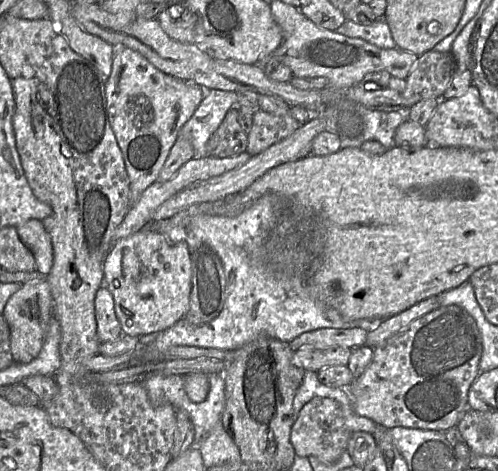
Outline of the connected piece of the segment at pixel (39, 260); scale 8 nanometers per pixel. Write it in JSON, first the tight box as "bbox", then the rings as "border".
{"bbox":[15,220,53,276],"border":[[[28,220],[15,227],[21,241],[32,252],[36,271],[48,276],[53,266],[53,247],[51,237],[40,220]]]}

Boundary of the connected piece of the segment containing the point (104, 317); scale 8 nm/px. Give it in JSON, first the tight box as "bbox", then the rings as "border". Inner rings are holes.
{"bbox":[95,285,123,343],"border":[[[105,285],[95,296],[95,318],[97,336],[101,343],[115,341],[123,336],[121,324],[115,314],[114,300]]]}

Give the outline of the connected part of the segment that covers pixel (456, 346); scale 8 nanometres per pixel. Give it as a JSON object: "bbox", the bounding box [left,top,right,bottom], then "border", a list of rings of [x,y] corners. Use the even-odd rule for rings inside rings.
{"bbox":[346,305,482,431],"border":[[[457,305],[439,306],[373,349],[373,358],[365,372],[346,388],[358,415],[390,429],[405,427],[445,431],[457,426],[467,410],[470,386],[480,373],[482,339],[472,316]]]}

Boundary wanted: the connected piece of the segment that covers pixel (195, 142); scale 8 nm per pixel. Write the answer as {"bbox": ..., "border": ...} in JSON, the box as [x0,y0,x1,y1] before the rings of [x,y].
{"bbox":[178,90,238,158],"border":[[[206,90],[201,104],[182,127],[178,136],[188,139],[194,149],[194,158],[205,158],[207,142],[225,118],[227,112],[237,107],[238,96],[234,91]]]}

